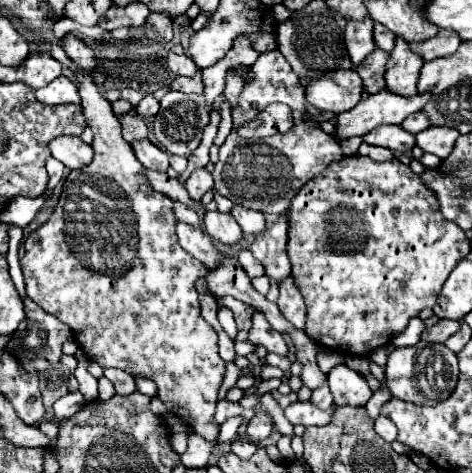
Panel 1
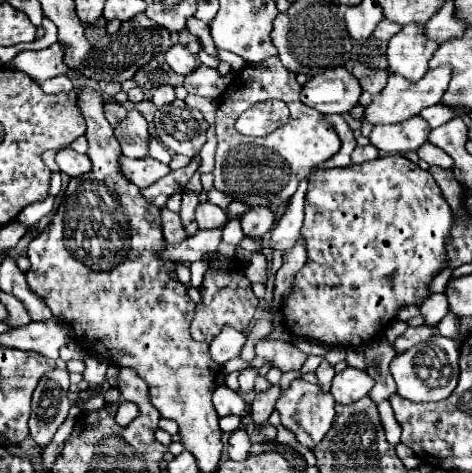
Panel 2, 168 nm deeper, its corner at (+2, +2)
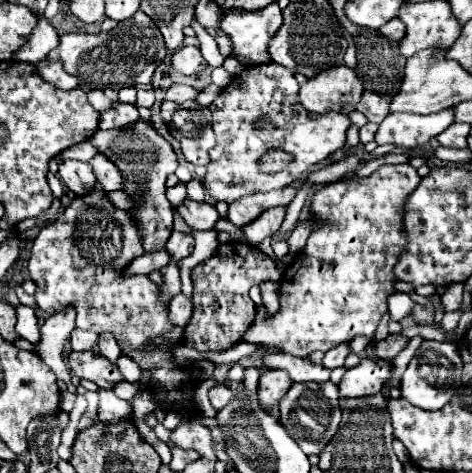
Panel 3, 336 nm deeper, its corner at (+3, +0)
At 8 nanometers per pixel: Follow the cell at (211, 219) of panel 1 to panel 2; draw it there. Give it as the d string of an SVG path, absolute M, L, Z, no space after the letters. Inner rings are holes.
M200 203L196 209L196 223L200 229L216 229L226 223L226 213L218 205L212 203Z

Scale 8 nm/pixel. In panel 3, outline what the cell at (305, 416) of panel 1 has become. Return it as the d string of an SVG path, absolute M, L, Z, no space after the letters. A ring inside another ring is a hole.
M331 381L327 383L319 383L315 389L307 383L293 383L291 389L285 393L285 397L279 401L279 421L281 425L289 431L289 435L299 443L299 447L303 449L305 455L319 455L323 451L323 447L329 443L329 439L335 435L339 421L341 421L341 409L339 409L339 393L337 393L337 385L333 385ZM307 427L317 431L317 441L305 439Z

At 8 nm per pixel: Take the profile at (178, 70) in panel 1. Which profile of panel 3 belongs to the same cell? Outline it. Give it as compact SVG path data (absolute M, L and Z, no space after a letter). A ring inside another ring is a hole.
M181 47L171 55L171 67L181 75L195 75L207 67L207 61L197 47Z

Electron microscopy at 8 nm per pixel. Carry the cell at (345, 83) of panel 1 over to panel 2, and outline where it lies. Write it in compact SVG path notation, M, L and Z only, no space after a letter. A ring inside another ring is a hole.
M324 69L310 77L300 91L300 101L320 113L348 113L358 105L360 83L346 69Z

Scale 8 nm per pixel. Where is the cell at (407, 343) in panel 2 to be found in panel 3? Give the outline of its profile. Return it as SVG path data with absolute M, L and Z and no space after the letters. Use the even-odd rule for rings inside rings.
M389 335L387 339L383 339L383 341L377 343L377 355L379 355L381 359L391 361L391 359L395 359L407 345L409 345L409 339L407 339L407 337L403 337L403 335Z

